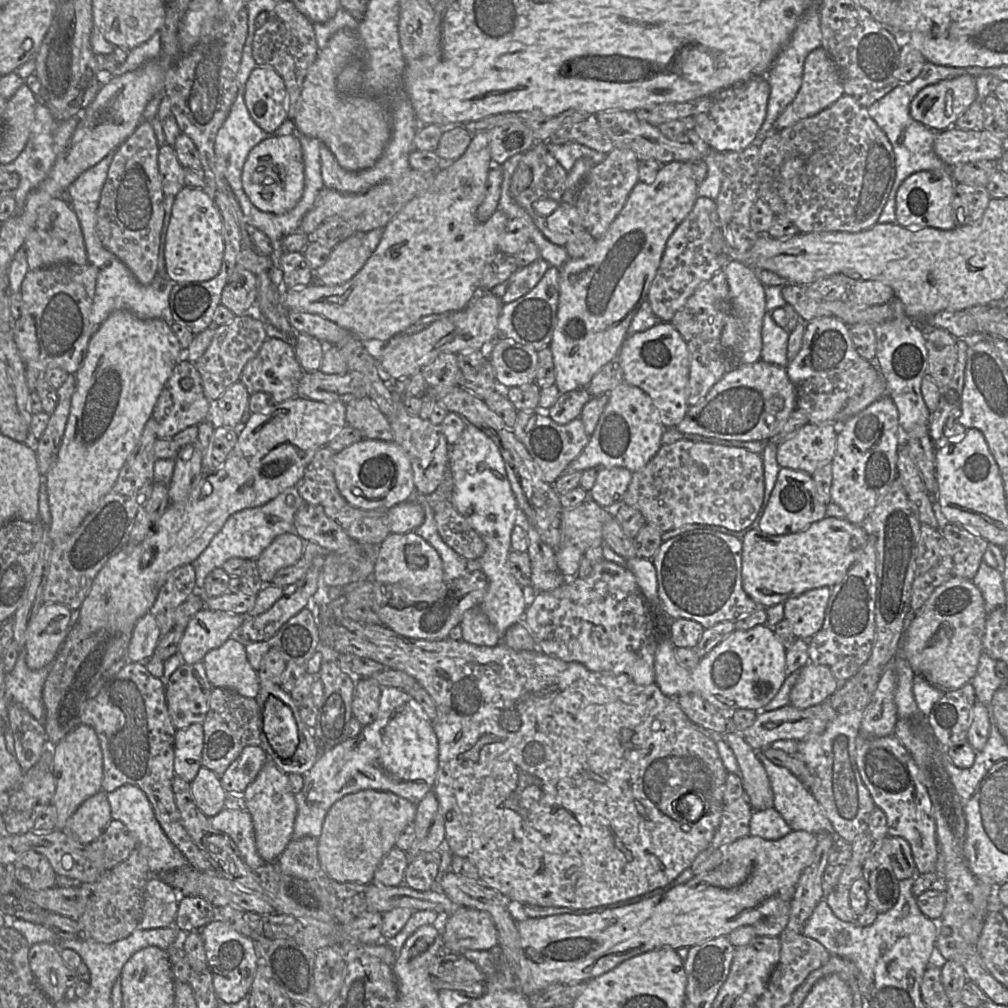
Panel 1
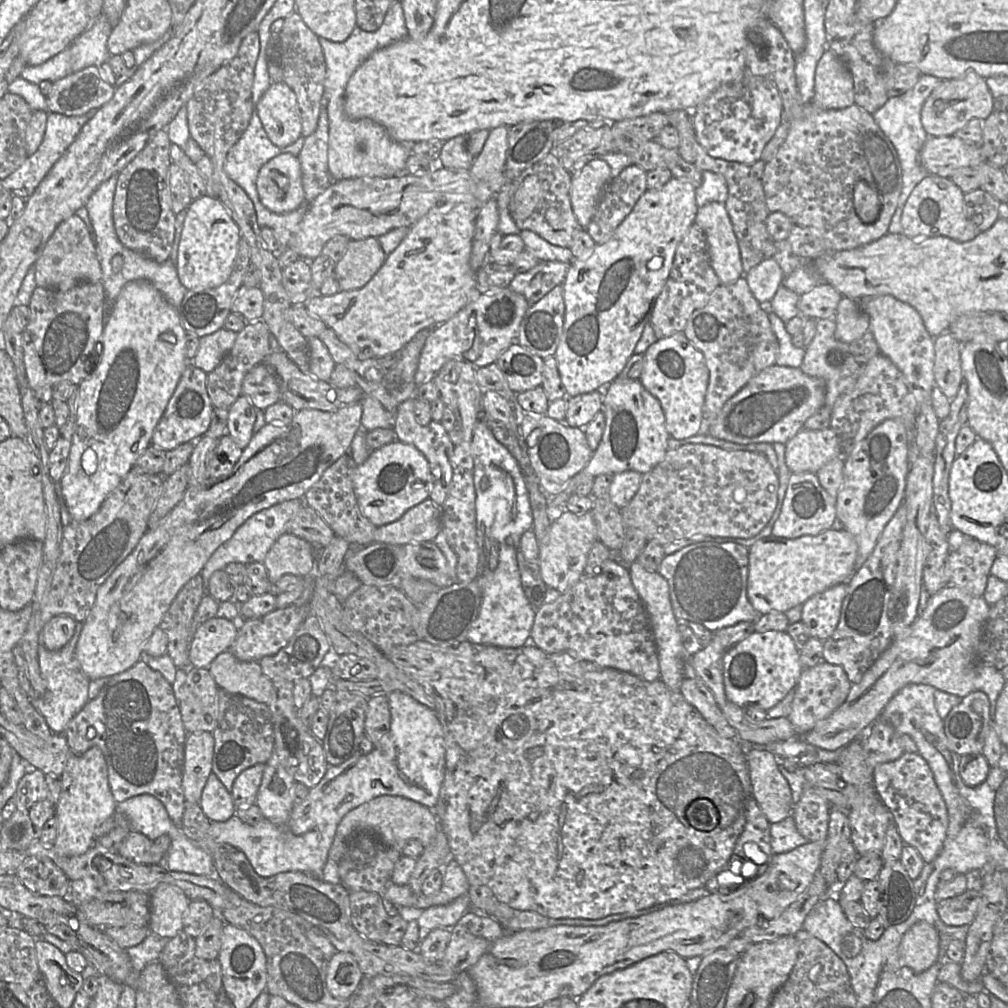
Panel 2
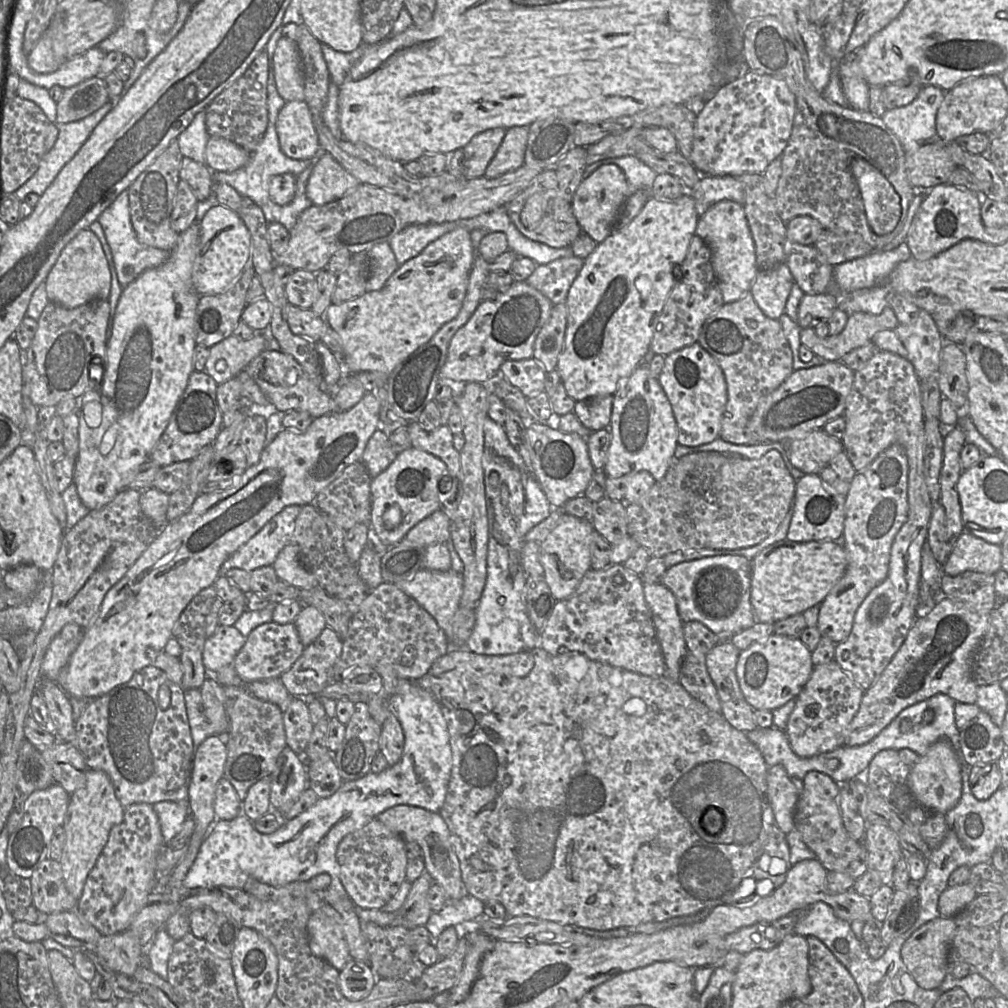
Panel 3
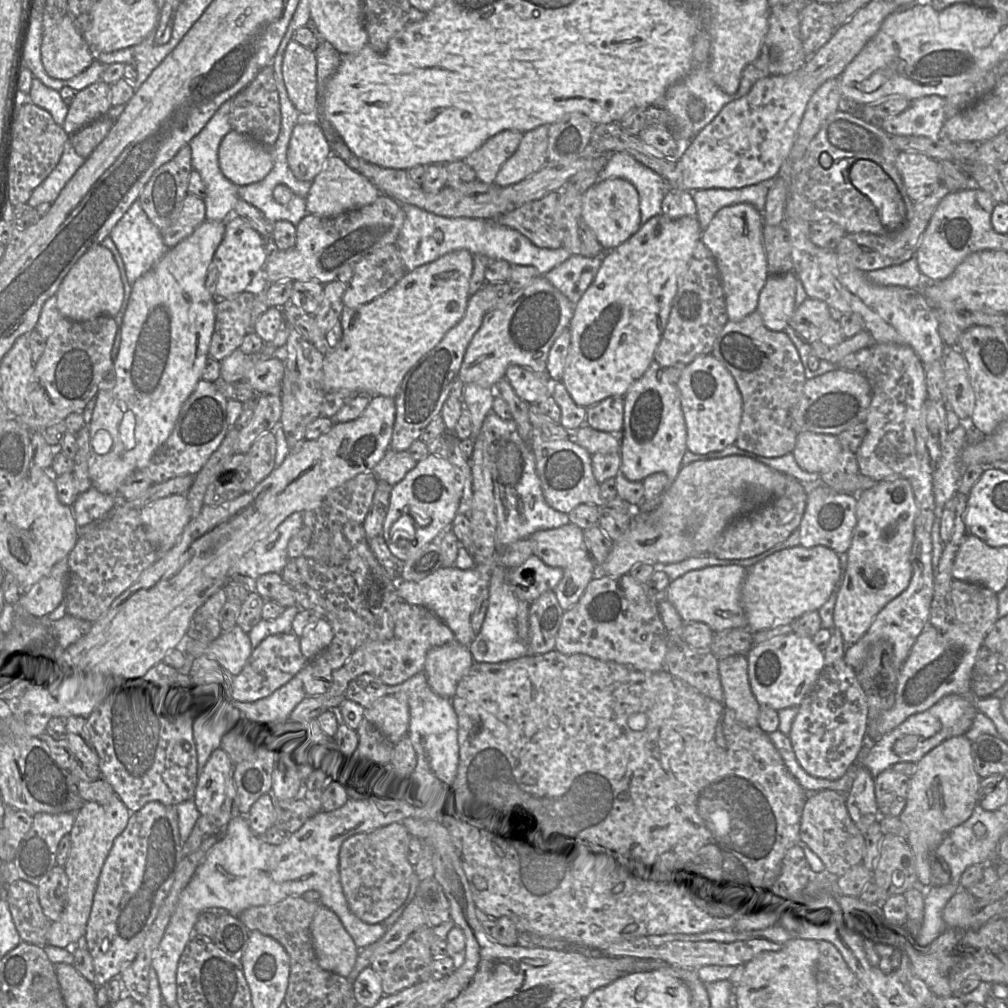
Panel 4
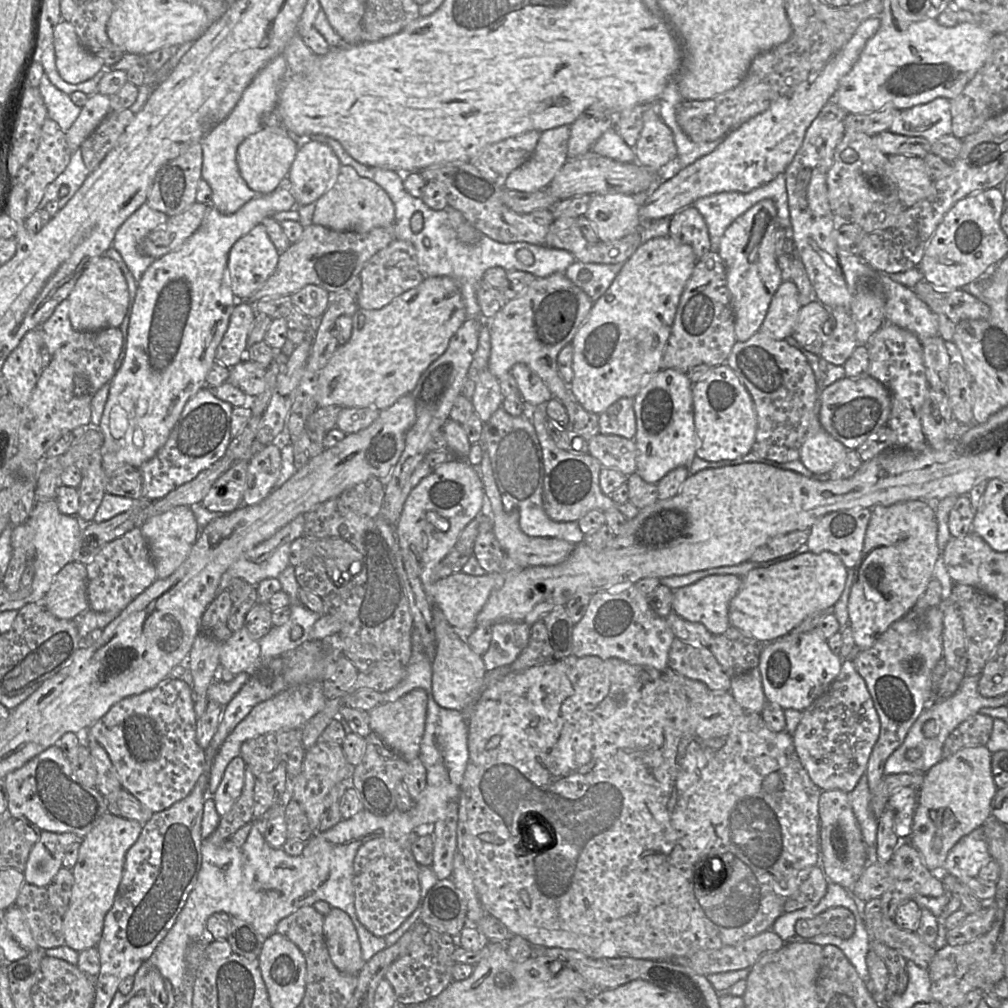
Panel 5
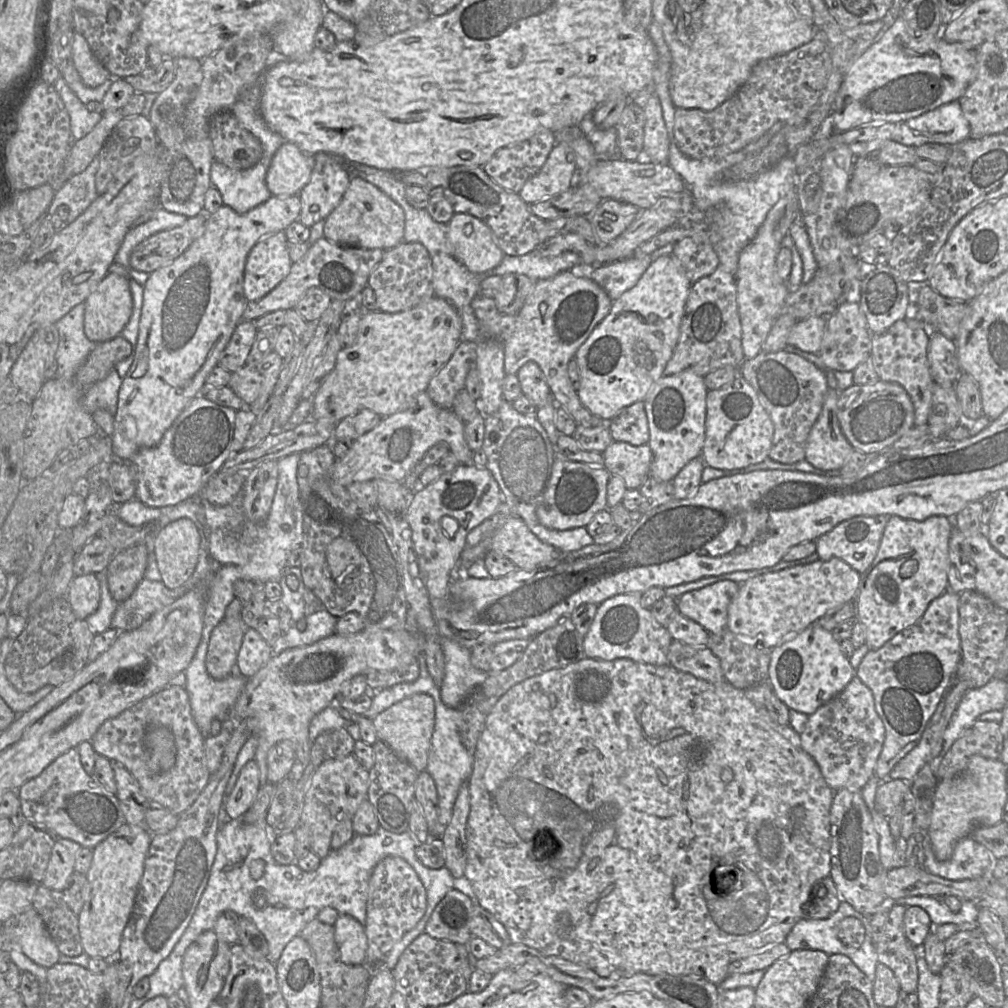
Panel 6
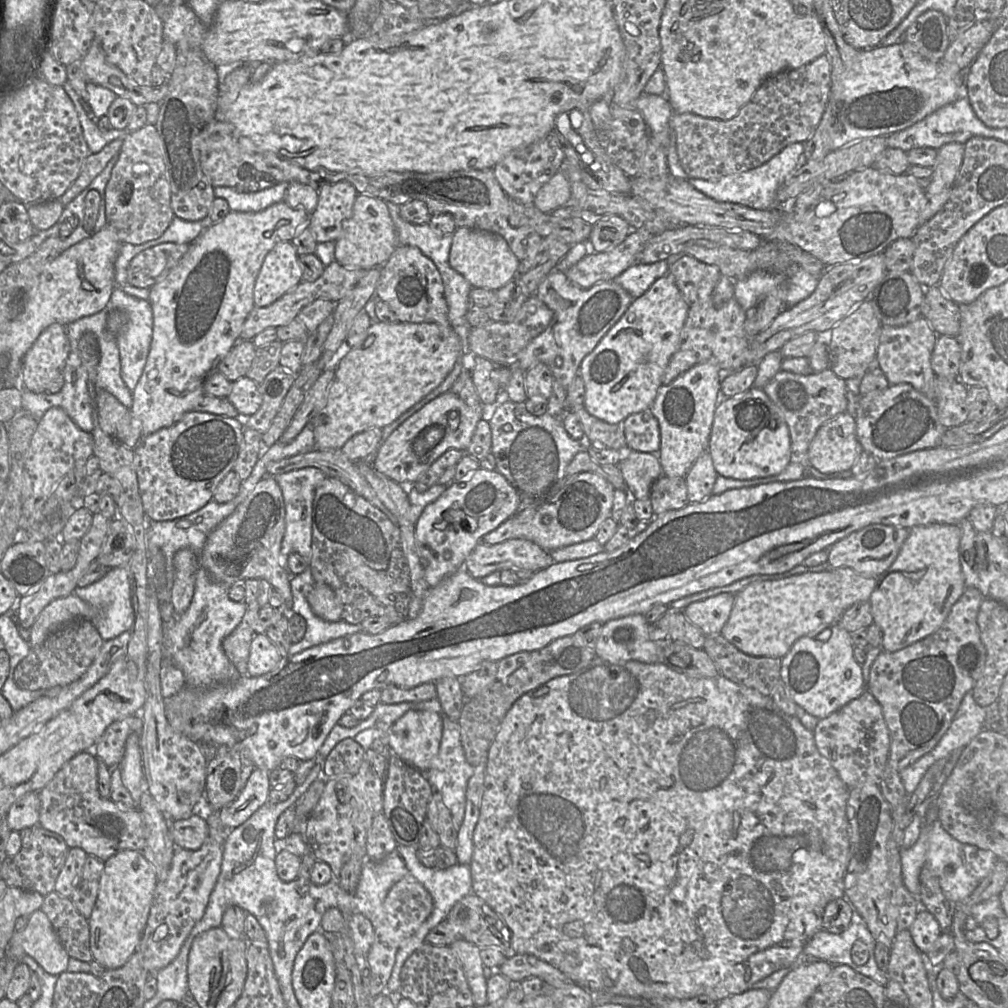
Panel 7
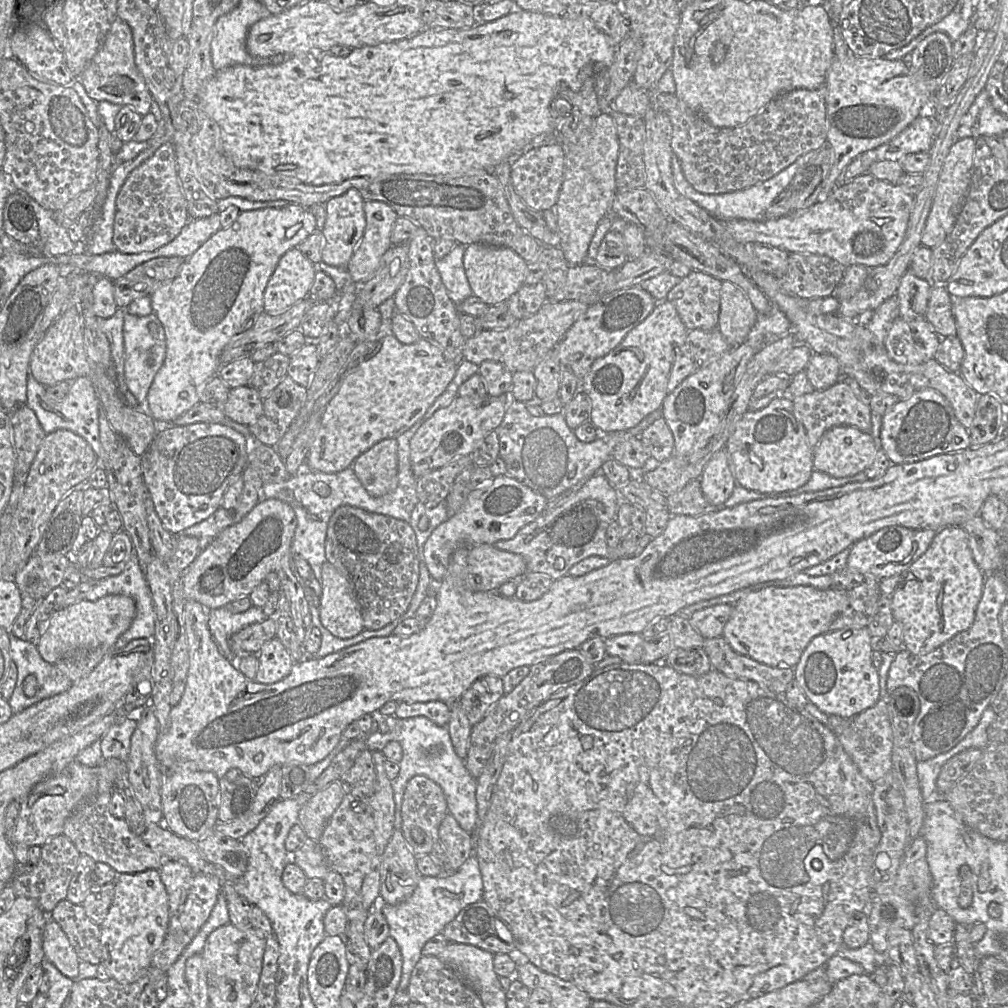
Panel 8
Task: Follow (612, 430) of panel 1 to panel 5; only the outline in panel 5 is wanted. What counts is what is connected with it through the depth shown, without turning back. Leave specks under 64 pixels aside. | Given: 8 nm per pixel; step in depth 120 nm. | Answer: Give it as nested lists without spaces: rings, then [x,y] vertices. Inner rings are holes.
[[[661,369],[650,377],[633,398],[636,417],[634,442],[637,448],[636,474],[645,482],[657,484],[678,467],[689,467],[696,457],[698,438],[693,409],[693,384],[686,373]]]

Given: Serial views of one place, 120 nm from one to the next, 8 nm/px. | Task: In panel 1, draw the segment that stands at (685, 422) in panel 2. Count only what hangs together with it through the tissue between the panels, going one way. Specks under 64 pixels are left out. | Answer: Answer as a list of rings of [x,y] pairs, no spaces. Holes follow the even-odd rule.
[[[660,322],[644,332],[628,336],[617,357],[623,371],[623,383],[645,392],[652,400],[663,427],[676,429],[688,408],[686,391],[690,373],[690,354],[679,332],[670,323]]]

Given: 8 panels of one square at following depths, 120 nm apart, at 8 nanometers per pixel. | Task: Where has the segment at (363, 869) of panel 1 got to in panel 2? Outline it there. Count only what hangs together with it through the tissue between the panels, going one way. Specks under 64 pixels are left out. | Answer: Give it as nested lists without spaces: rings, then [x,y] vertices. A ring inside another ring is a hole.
[[[382,795],[375,797],[349,811],[342,818],[322,871],[322,879],[333,884],[341,884],[339,862],[346,851],[348,842],[359,833],[372,833],[386,846],[401,851],[409,839],[417,839],[423,847],[428,846],[439,827],[440,822],[435,812],[422,804],[401,796]]]

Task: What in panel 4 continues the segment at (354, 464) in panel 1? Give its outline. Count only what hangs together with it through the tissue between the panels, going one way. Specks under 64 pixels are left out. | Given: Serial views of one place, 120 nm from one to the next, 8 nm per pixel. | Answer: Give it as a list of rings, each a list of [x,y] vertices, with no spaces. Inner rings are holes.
[[[430,454],[426,459],[417,462],[415,468],[392,486],[387,515],[383,523],[383,537],[392,554],[402,562],[413,557],[417,551],[432,543],[442,531],[450,531],[463,494],[464,481],[462,472],[444,458]],[[409,511],[426,513],[431,521],[427,526],[414,522],[414,534],[405,535],[405,539],[395,540],[393,528],[395,522]]]

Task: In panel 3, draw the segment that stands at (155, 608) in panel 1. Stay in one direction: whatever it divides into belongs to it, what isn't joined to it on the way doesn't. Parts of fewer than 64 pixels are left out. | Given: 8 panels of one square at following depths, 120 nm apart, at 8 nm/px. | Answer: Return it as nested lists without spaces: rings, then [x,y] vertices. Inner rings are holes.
[[[213,586],[196,594],[180,614],[172,632],[181,647],[179,657],[182,668],[182,685],[185,690],[200,689],[211,674],[202,659],[206,635],[206,618],[217,595]]]

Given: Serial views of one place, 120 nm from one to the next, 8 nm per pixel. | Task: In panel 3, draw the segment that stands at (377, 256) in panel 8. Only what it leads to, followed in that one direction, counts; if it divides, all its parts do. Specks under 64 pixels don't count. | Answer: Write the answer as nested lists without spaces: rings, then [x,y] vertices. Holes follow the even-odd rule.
[[[324,152],[313,166],[306,195],[312,204],[325,205],[342,198],[359,184],[330,153]]]

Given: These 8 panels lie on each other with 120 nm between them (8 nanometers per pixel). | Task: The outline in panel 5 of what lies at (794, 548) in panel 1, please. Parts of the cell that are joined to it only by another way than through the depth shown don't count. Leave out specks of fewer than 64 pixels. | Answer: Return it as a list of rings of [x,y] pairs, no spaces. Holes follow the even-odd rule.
[[[806,551],[794,557],[755,568],[742,578],[742,585],[729,605],[730,625],[760,641],[783,637],[809,615],[833,609],[841,597],[848,568],[838,555]]]

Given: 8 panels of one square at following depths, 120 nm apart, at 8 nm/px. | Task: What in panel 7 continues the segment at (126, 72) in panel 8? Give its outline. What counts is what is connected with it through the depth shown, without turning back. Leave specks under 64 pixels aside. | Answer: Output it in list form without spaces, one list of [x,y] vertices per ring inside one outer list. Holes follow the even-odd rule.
[[[94,40],[82,59],[87,82],[105,87],[118,97],[129,99],[135,106],[145,106],[150,102],[160,103],[169,91],[170,76],[160,86],[142,86],[127,76],[120,68],[109,63],[105,52]]]

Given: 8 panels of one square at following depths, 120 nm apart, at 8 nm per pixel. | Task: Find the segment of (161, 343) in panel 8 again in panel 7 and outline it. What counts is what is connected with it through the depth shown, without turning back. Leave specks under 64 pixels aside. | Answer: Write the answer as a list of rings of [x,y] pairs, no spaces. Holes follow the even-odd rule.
[[[115,285],[108,311],[119,310],[124,313],[126,321],[116,337],[121,362],[121,377],[130,391],[132,391],[143,372],[153,335],[153,312],[150,303],[128,295],[121,287]]]

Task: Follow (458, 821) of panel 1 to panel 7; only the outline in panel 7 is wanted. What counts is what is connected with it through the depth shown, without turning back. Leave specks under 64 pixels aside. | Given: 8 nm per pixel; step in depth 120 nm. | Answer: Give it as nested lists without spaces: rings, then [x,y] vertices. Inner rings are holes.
[[[595,657],[578,672],[551,679],[538,689],[522,695],[504,717],[492,742],[485,763],[484,790],[480,816],[473,833],[473,856],[469,863],[472,877],[472,894],[484,900],[503,920],[510,931],[511,950],[531,954],[551,964],[574,983],[591,993],[609,993],[641,997],[648,1000],[677,998],[690,999],[707,996],[715,1002],[735,994],[754,989],[755,983],[781,969],[791,969],[802,955],[806,943],[824,929],[822,918],[827,904],[845,898],[844,876],[849,863],[849,836],[847,802],[849,787],[841,780],[830,761],[818,750],[813,731],[803,726],[795,715],[782,711],[770,696],[737,684],[723,675],[716,677],[690,677],[669,668],[665,663],[627,661],[612,664]]]

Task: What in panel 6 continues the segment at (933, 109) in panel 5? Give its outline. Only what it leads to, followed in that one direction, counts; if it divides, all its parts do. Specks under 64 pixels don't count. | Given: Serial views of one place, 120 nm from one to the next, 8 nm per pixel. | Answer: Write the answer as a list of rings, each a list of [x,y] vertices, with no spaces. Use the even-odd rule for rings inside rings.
[[[959,100],[895,125],[891,139],[906,146],[917,147],[924,143],[953,146],[970,139],[970,126]]]

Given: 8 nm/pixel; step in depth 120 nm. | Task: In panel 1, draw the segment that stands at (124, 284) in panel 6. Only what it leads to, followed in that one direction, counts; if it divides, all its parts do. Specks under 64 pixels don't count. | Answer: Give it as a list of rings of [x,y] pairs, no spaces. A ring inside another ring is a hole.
[[[61,197],[53,198],[38,210],[33,229],[25,238],[23,247],[30,270],[36,270],[59,263],[88,263],[87,252],[79,220]]]

